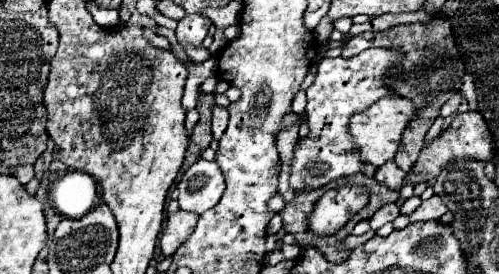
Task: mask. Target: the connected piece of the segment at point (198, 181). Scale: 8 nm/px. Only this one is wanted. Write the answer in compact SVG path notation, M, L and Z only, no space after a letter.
M198 160L192 164L182 180L178 182L178 204L182 210L190 212L206 212L216 206L224 192L224 176L216 162Z

